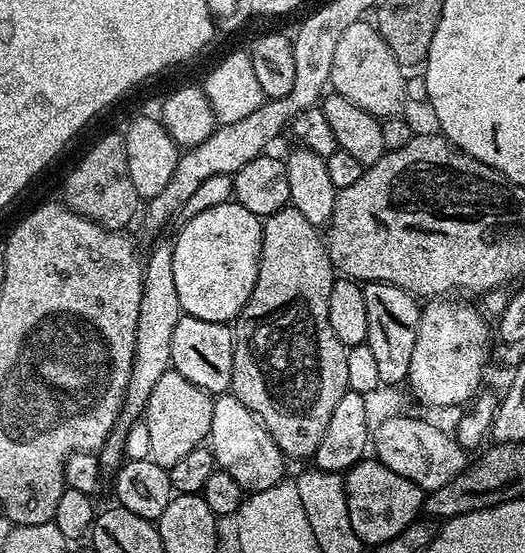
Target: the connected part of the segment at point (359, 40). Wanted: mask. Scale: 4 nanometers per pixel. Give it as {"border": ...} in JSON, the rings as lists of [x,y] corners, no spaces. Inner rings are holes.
{"border":[[[371,22],[350,25],[334,49],[334,69],[330,87],[346,101],[358,103],[366,113],[377,117],[399,116],[406,103],[406,71],[390,53],[390,45]]]}

